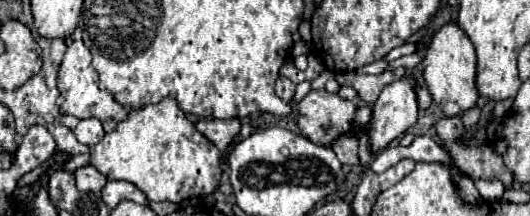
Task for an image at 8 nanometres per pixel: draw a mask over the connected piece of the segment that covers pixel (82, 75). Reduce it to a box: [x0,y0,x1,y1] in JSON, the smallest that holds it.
[57,40,127,122]

